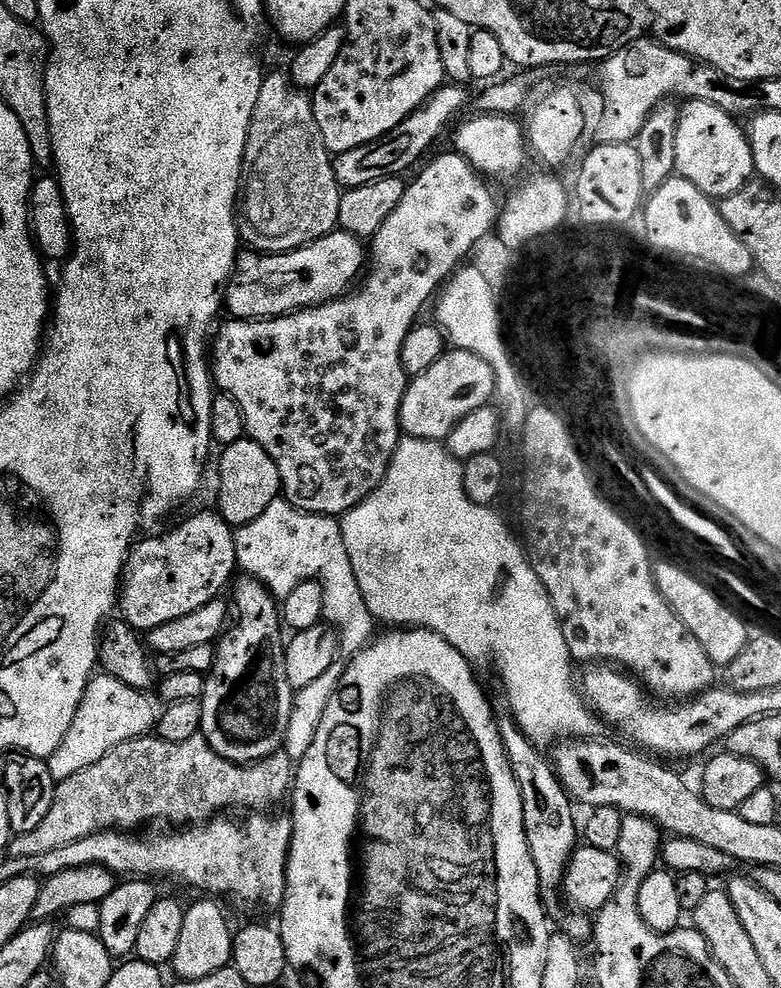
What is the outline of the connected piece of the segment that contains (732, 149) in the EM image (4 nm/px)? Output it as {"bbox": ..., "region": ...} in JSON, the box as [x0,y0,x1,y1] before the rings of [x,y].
{"bbox":[676,98,756,197],"region":[[[692,98],[687,103],[679,109],[676,172],[708,196],[735,197],[748,187],[756,170],[745,129],[736,125],[737,117],[727,107],[713,104],[707,98]]]}

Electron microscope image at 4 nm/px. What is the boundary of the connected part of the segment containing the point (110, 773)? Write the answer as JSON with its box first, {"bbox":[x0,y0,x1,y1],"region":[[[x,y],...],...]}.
{"bbox":[10,734,294,857],"region":[[[149,734],[138,740],[122,742],[122,746],[110,750],[102,762],[94,762],[94,766],[86,766],[86,770],[78,770],[78,774],[70,774],[70,778],[59,781],[50,814],[42,818],[38,830],[16,836],[11,841],[10,852],[13,857],[41,856],[50,850],[58,850],[58,846],[70,846],[70,842],[90,838],[99,832],[140,830],[143,824],[152,824],[155,820],[169,820],[172,826],[199,826],[217,814],[227,813],[224,812],[227,808],[268,810],[271,804],[289,795],[293,784],[294,761],[283,750],[259,764],[245,766],[219,756],[202,734],[186,738],[186,742],[166,742]]]}

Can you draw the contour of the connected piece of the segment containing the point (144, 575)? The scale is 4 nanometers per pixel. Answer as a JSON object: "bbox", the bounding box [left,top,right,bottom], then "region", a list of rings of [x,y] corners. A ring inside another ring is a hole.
{"bbox":[118,512,237,634],"region":[[[200,512],[182,521],[165,536],[141,539],[129,552],[118,593],[118,612],[137,632],[147,634],[168,622],[186,618],[186,614],[194,614],[194,610],[202,610],[202,606],[221,595],[232,571],[237,571],[233,525],[212,512]]]}

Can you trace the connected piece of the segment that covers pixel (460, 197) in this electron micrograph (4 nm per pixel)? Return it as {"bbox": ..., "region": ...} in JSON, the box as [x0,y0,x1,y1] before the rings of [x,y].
{"bbox":[210,155,498,517],"region":[[[451,155],[440,156],[433,164],[425,163],[419,169],[420,177],[413,184],[409,183],[405,187],[402,202],[398,202],[394,214],[390,214],[390,218],[386,218],[378,234],[371,237],[370,267],[355,291],[341,296],[338,300],[331,300],[329,304],[317,304],[314,308],[293,312],[291,316],[278,316],[271,320],[229,319],[227,321],[229,324],[219,325],[211,341],[210,367],[215,387],[223,395],[234,398],[234,402],[238,402],[244,415],[247,435],[254,442],[258,442],[258,446],[262,446],[262,450],[266,450],[266,454],[270,454],[270,458],[274,458],[278,466],[283,499],[300,509],[301,512],[310,512],[313,516],[343,517],[344,513],[358,506],[383,482],[402,439],[400,407],[410,383],[409,374],[402,366],[402,346],[408,335],[412,333],[412,329],[417,327],[421,319],[419,318],[420,311],[427,306],[428,299],[432,300],[441,291],[442,285],[457,271],[458,266],[463,265],[473,255],[475,244],[491,233],[497,223],[498,200],[496,204],[495,194],[487,188],[489,185],[485,183],[480,173],[473,170],[472,165],[463,156]]]}

